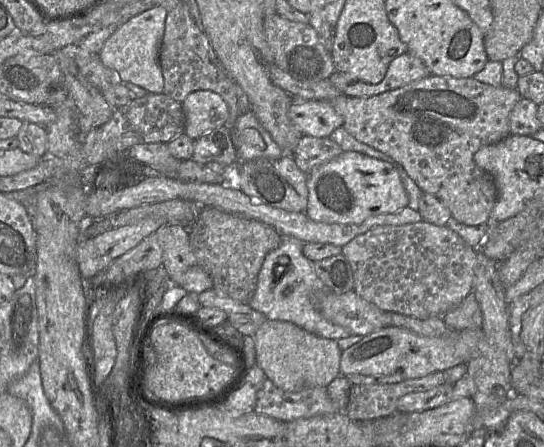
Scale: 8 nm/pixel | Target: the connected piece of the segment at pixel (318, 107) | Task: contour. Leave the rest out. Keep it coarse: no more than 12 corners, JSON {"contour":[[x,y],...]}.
{"contour":[[293,98],[289,117],[304,136],[329,137],[344,118],[329,101]]}

